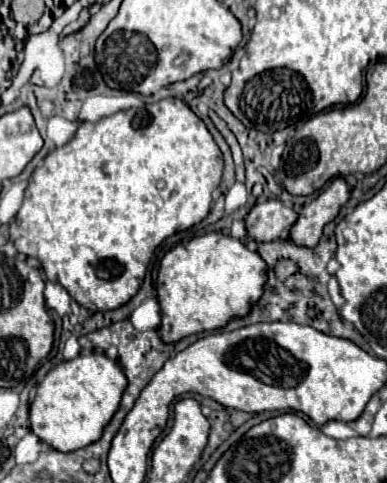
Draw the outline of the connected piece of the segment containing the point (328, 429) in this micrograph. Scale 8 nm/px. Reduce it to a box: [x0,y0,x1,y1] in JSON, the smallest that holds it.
[317,421,349,440]

